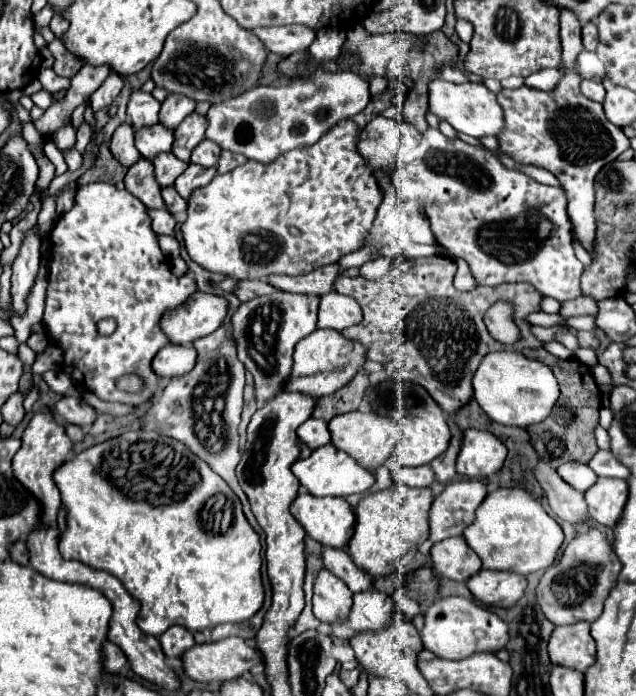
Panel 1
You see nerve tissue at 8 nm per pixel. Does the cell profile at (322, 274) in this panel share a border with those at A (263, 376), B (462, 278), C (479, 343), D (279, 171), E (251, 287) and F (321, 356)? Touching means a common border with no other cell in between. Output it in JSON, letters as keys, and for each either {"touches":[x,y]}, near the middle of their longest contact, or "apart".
{"A":{"touches":[299,293]},"B":"apart","C":{"touches":[334,281]},"D":{"touches":[304,273]},"E":{"touches":[272,284]},"F":"apart"}

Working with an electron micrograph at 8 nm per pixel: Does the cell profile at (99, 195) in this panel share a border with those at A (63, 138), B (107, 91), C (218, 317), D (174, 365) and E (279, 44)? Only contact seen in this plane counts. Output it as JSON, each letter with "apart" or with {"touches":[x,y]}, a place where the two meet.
{"A":"apart","B":"apart","C":{"touches":[163,330]},"D":{"touches":[153,360]},"E":"apart"}

